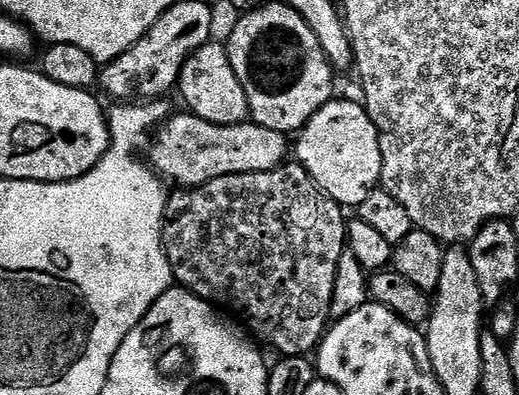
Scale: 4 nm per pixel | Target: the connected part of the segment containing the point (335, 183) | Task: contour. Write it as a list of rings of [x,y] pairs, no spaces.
[[[332,98],[330,103],[320,109],[311,118],[302,131],[298,132],[299,144],[294,144],[293,151],[297,156],[300,167],[310,173],[313,181],[323,190],[330,199],[347,209],[357,209],[365,197],[369,197],[371,191],[376,190],[381,183],[381,145],[379,144],[379,134],[369,117],[366,106],[362,102],[354,103],[351,99]]]

